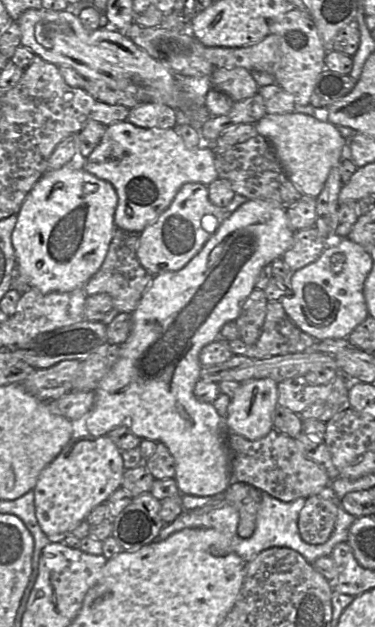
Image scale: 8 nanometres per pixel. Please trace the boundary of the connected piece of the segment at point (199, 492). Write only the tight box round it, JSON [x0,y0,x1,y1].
[74,200,295,497]

